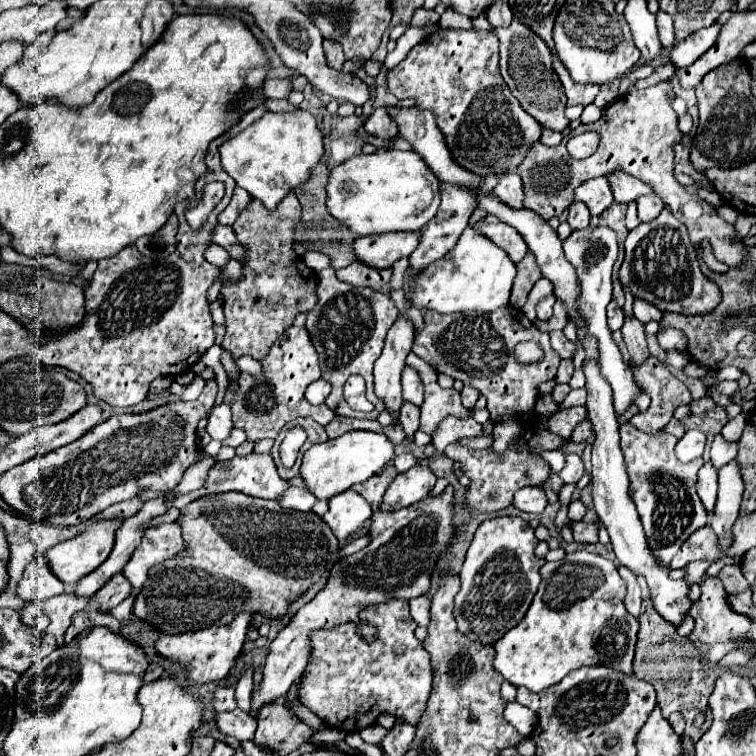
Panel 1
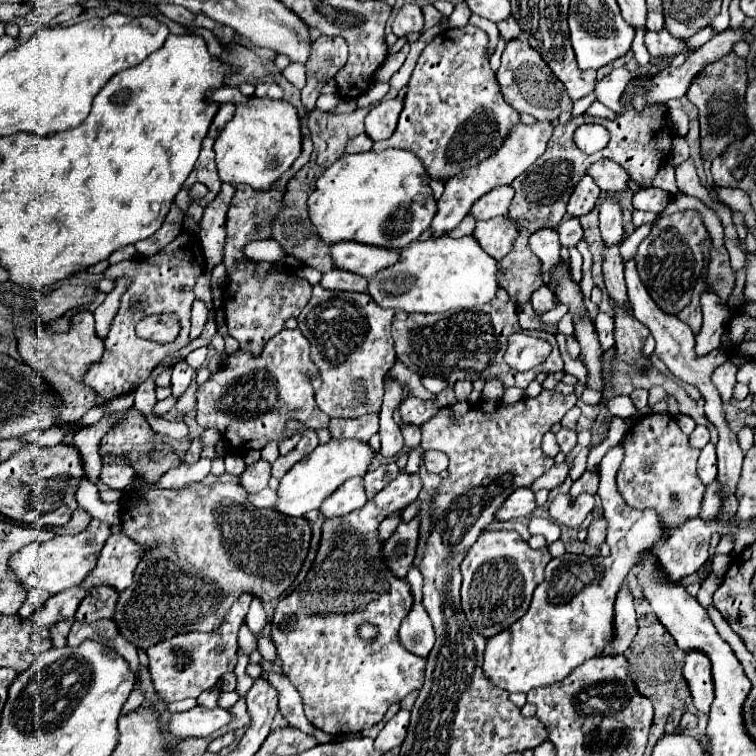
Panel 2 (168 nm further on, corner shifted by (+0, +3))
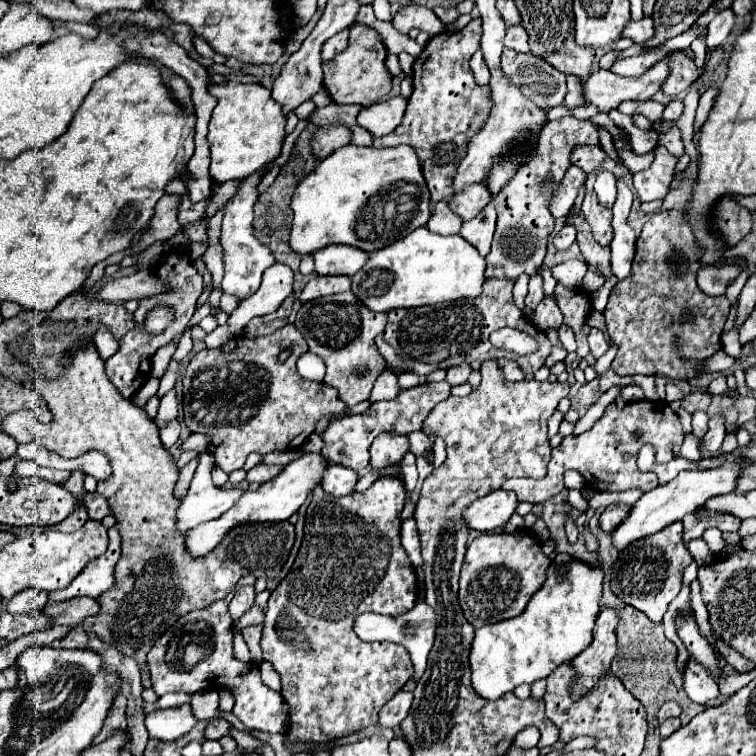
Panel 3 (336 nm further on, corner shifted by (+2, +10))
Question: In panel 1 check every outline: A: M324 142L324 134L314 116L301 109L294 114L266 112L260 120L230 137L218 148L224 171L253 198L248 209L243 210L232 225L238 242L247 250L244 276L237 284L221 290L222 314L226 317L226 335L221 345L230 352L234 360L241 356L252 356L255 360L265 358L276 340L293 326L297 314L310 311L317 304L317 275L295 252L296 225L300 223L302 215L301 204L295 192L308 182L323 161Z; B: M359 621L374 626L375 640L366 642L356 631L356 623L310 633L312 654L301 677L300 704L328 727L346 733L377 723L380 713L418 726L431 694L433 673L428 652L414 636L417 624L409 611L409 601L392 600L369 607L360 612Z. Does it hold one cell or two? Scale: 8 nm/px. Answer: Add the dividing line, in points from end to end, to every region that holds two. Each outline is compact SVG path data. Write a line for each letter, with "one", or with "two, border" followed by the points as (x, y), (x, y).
A: two, border (294, 193), (289, 193), (273, 212), (258, 200), (253, 199)
B: one

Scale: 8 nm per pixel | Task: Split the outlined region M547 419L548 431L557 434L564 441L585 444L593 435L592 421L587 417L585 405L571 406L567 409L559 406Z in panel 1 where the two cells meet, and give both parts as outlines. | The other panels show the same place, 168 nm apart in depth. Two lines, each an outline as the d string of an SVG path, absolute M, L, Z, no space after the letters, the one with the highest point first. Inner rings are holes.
M585 405L571 406L565 409L564 407L557 407L555 413L551 413L548 419L548 431L552 434L557 434L564 441L570 439L572 431L574 431L577 422L587 417L587 408Z
M588 417L581 419L581 421L577 422L577 426L575 426L574 431L572 431L572 435L570 435L571 442L575 442L576 444L585 444L591 436L593 435L593 426L592 421L589 420Z

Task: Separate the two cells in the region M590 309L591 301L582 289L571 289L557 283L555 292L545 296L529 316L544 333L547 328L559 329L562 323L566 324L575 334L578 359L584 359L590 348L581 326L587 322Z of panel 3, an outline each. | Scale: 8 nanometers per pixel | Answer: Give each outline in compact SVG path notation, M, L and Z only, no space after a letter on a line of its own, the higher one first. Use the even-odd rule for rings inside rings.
M562 283L555 287L555 301L563 315L563 323L574 332L577 342L577 357L584 359L590 353L587 335L581 331L581 326L587 322L591 309L591 301L582 289L567 288Z
M554 293L545 296L529 316L531 322L543 330L544 333L546 333L547 328L559 329L559 326L563 323L563 315L557 307Z

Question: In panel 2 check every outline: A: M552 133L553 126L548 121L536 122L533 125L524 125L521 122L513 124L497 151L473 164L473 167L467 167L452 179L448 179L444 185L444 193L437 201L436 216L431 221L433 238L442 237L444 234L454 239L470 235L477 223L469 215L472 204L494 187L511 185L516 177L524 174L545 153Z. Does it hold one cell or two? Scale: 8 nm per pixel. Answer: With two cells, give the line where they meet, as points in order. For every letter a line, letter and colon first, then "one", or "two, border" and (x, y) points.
A: two, border (468, 213), (453, 229), (448, 230), (446, 233)

